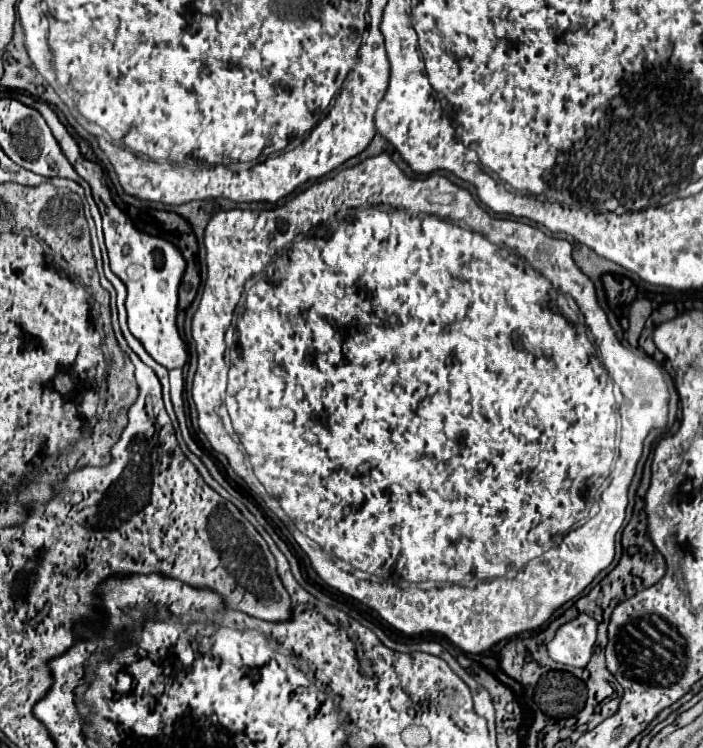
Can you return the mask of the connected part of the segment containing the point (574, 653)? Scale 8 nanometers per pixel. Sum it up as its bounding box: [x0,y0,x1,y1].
[546,613,596,667]

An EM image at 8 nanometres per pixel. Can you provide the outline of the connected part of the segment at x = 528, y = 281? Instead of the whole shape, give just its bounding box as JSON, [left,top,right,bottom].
[192,152,669,653]

